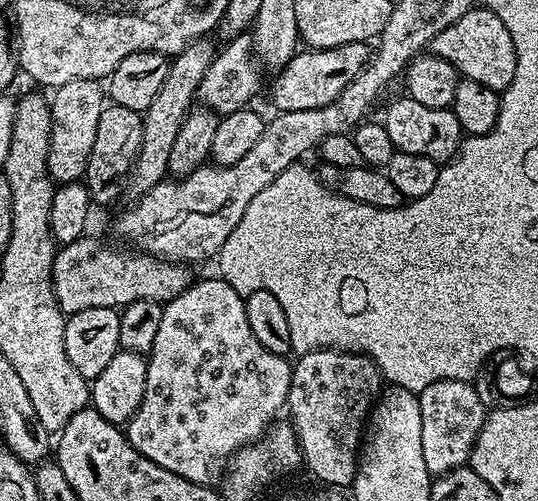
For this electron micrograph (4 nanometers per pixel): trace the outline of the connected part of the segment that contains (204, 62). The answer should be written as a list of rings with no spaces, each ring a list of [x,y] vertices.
[[[209,38],[196,40],[194,44],[188,44],[179,55],[172,57],[169,73],[163,80],[163,86],[159,88],[159,94],[155,94],[155,102],[151,102],[151,106],[147,106],[147,110],[143,113],[141,152],[131,169],[134,193],[140,194],[151,190],[166,179],[171,145],[175,143],[175,138],[179,134],[179,126],[183,126],[185,117],[189,115],[194,105],[199,82],[203,82],[203,74],[207,74],[215,55],[215,47],[213,48],[211,41]]]

